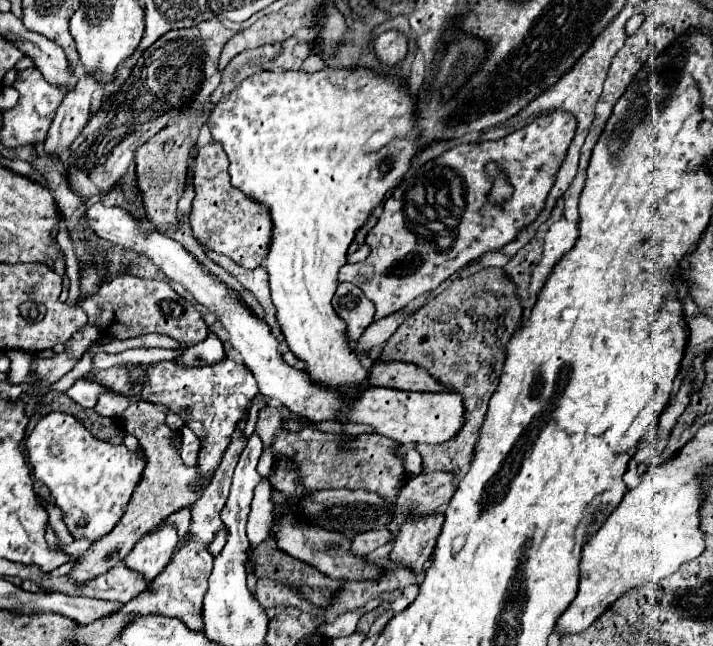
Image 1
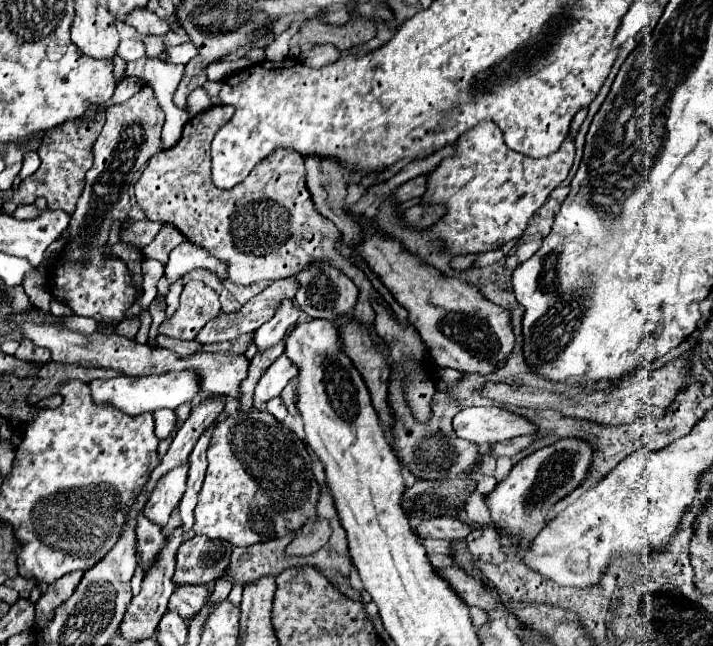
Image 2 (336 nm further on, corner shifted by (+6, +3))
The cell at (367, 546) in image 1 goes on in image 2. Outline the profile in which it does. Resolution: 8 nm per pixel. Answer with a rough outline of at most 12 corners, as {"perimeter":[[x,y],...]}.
{"perimeter":[[450,517],[416,527],[420,539],[460,539],[472,529]]}

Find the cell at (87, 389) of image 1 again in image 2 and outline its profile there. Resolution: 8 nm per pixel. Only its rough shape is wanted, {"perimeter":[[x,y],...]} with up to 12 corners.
{"perimeter":[[190,371],[96,379],[96,403],[126,415],[176,409],[194,399]]}

